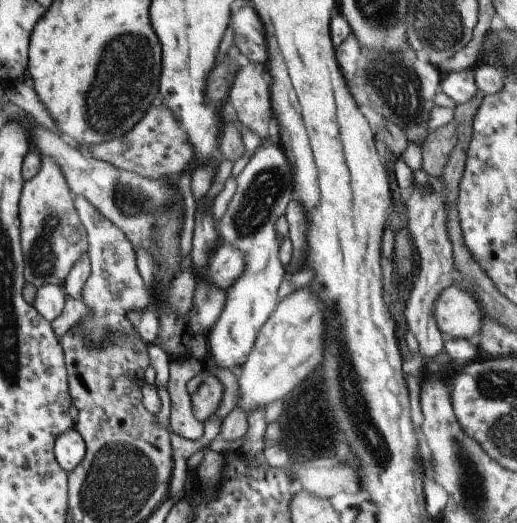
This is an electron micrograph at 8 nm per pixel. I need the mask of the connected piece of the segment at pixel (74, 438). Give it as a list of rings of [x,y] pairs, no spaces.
[[[75,427],[68,429],[68,431],[57,437],[54,445],[54,457],[58,460],[58,465],[66,473],[74,471],[82,463],[85,453],[84,440]]]

